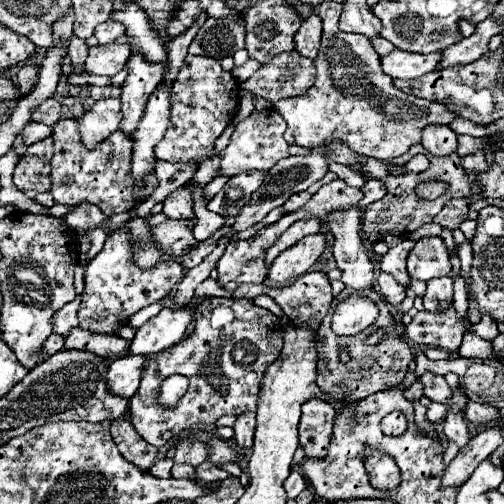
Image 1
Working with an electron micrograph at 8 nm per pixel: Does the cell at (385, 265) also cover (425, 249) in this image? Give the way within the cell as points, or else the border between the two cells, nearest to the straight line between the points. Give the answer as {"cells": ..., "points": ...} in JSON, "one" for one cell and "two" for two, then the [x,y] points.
{"cells":"two","points":[[410,278],[407,271],[407,259],[410,255],[410,252],[414,249],[415,242]]}

